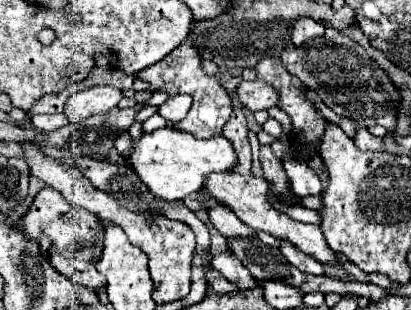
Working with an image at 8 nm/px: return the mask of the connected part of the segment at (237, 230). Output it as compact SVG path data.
M206 201L206 209L210 213L212 225L224 235L224 237L254 237L254 229L246 227L230 209L226 209L220 203Z

